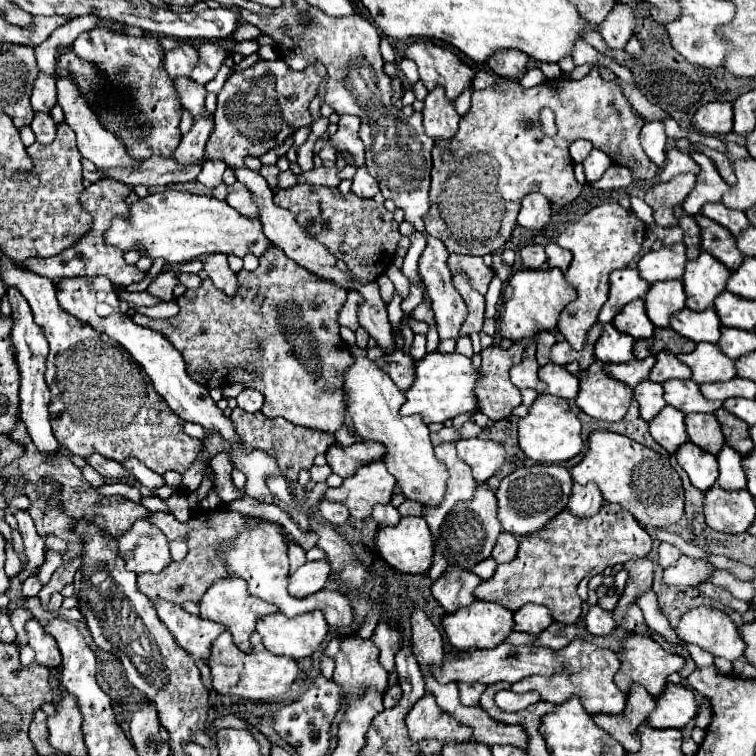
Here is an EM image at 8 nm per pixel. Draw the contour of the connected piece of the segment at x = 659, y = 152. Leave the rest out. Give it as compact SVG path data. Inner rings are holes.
M660 121L644 123L640 139L642 139L642 147L644 147L646 155L650 157L650 161L660 167L666 159L666 141L668 141L668 137L664 133L664 125Z

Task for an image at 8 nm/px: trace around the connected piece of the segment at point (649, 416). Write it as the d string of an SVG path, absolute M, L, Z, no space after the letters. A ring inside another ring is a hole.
M642 381L636 389L634 389L634 399L640 405L640 415L644 421L652 421L664 407L664 389L660 383L654 381Z

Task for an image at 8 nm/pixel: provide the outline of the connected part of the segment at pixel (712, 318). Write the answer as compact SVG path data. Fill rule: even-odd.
M710 307L710 311L690 311L690 309L682 309L678 315L672 317L672 325L670 325L676 333L680 333L686 339L692 339L694 343L718 343L720 339L720 329L722 323L714 311L714 307Z

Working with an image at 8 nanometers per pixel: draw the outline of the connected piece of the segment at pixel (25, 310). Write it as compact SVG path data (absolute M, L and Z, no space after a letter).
M8 287L8 301L12 307L12 343L16 347L16 361L20 369L20 417L26 423L28 435L36 443L36 447L42 453L54 453L60 449L58 441L52 435L50 429L50 415L48 415L48 403L50 403L50 391L44 383L44 369L46 369L46 355L48 355L48 341L44 337L42 327L34 323L34 315L30 311L28 301L22 297L16 287Z

